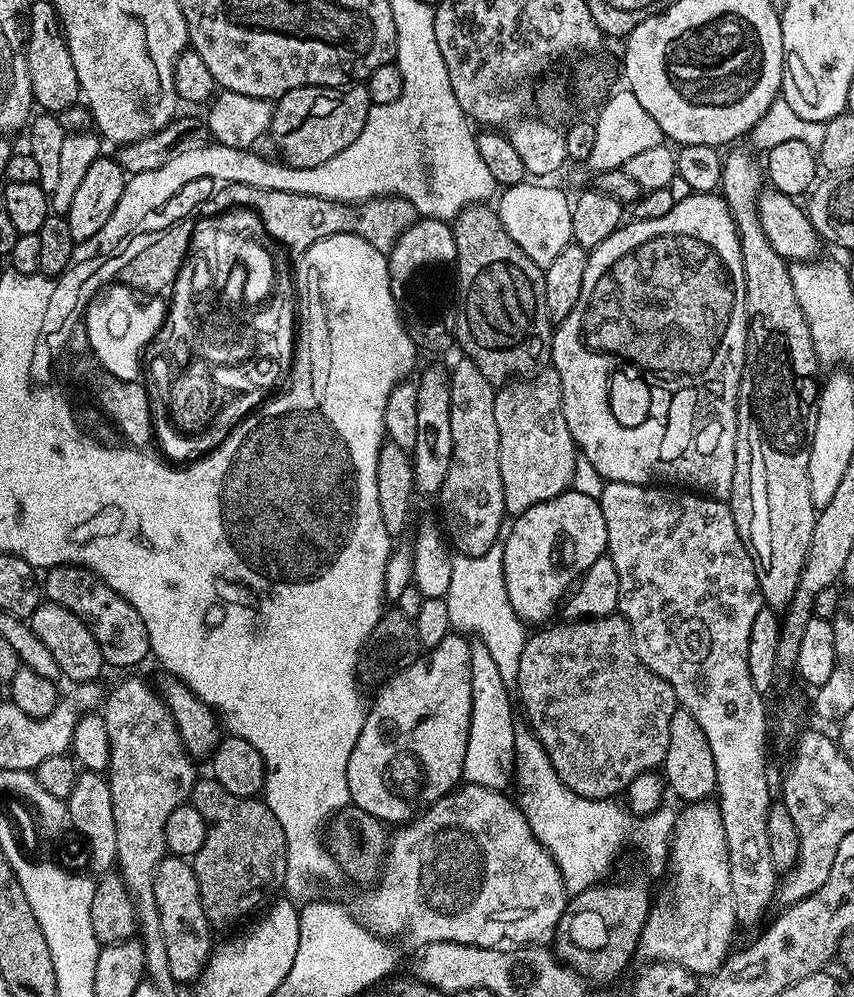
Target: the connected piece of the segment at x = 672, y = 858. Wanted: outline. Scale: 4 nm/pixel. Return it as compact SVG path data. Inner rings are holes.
M715 799L688 802L679 809L676 828L672 832L672 843L668 849L667 876L672 900L664 896L653 903L640 935L639 955L644 955L648 962L677 964L700 978L711 977L733 951L732 939L736 936L736 928L738 929L734 914L734 890L730 890L730 854L726 850L726 830L719 803Z

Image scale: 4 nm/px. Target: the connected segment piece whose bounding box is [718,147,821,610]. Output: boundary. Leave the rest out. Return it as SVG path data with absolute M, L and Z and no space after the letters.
M733 147L732 153L724 156L722 166L722 178L720 179L719 195L723 196L730 214L734 218L736 233L740 239L740 249L742 250L742 268L746 274L746 302L748 303L748 341L746 342L746 354L744 355L744 373L740 379L740 389L736 399L736 469L734 470L734 486L732 487L732 498L730 507L732 517L738 526L738 534L742 542L747 546L748 552L752 555L754 570L758 578L760 593L764 595L765 605L769 608L784 610L794 597L794 590L798 590L798 578L802 578L802 566L806 566L806 554L810 550L810 538L814 538L814 526L816 525L817 508L814 502L810 502L810 450L814 442L814 426L816 425L816 415L818 414L818 397L821 385L816 384L816 368L818 361L814 342L810 338L810 326L806 322L806 314L802 314L802 306L798 306L798 298L794 295L794 282L790 282L789 261L782 259L778 250L770 246L770 241L766 239L765 232L762 231L762 222L758 218L758 198L760 189L765 187L766 176L762 171L762 164L751 156L751 151L743 152L742 149Z

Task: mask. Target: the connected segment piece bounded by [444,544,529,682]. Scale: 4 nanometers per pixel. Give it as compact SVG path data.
M497 544L486 554L478 556L455 555L444 601L446 610L450 610L453 629L472 638L480 636L479 643L490 654L490 658L494 658L502 678L514 682L518 678L518 665L522 662L522 650L529 633L524 621L514 614L514 606L510 606L510 594L506 593L503 547Z

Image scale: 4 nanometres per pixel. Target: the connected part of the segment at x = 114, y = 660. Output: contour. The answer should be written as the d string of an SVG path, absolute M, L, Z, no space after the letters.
M59 564L47 569L42 576L42 592L51 603L70 610L94 634L98 646L102 650L105 665L116 668L132 670L135 664L140 664L144 659L149 659L148 635L146 626L138 610L126 602L106 582L102 582L88 568L81 568L79 564Z

